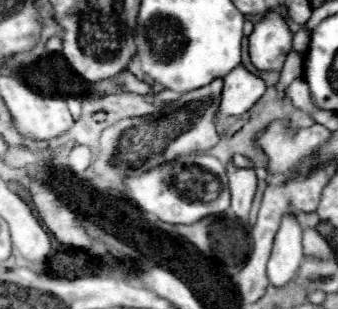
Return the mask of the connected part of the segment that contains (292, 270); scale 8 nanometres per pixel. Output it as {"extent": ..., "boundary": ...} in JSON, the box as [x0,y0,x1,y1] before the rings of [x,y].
{"extent":[267,216,303,288],"boundary":[[[285,216],[275,236],[273,252],[267,264],[269,282],[277,288],[287,286],[297,274],[297,266],[301,266],[301,258],[303,258],[301,234],[303,230],[299,228],[295,216]]]}

